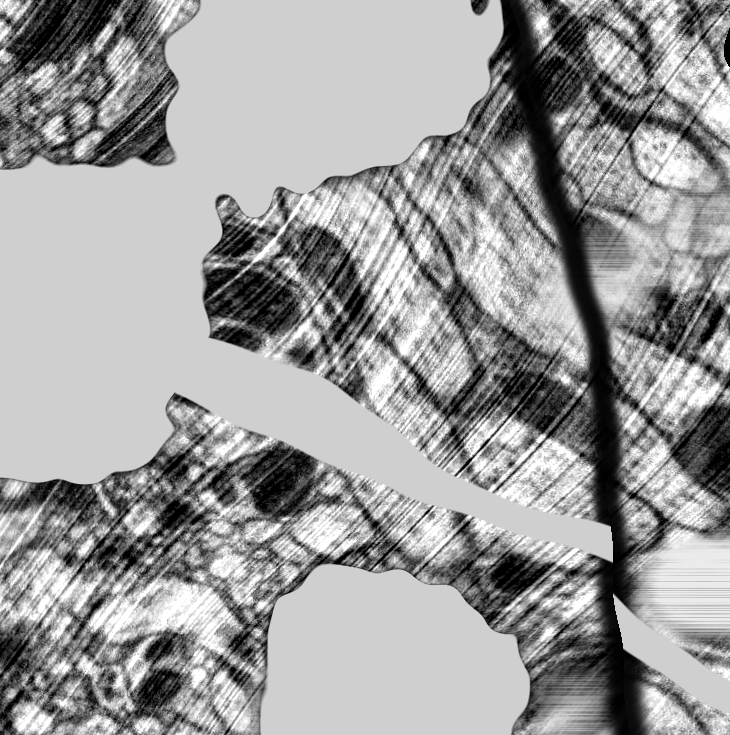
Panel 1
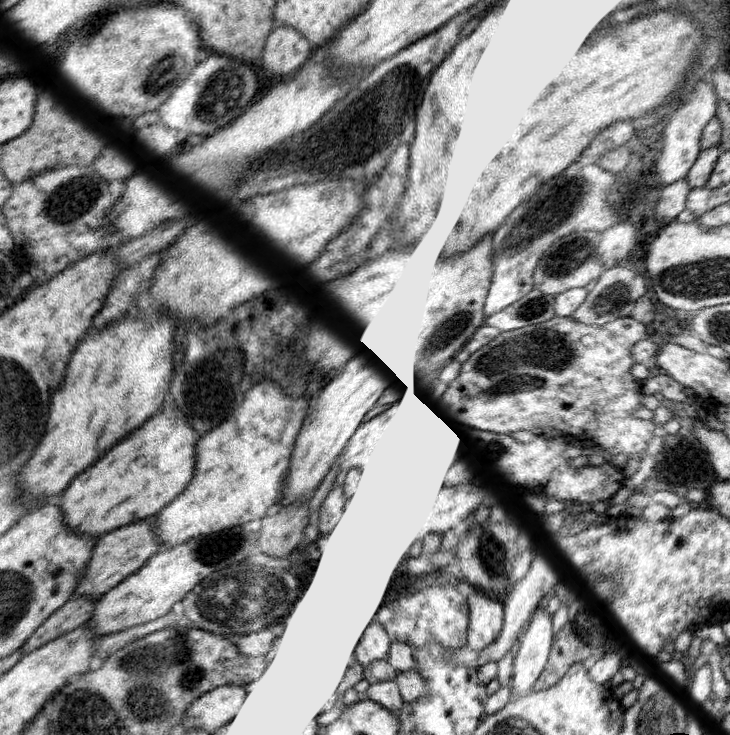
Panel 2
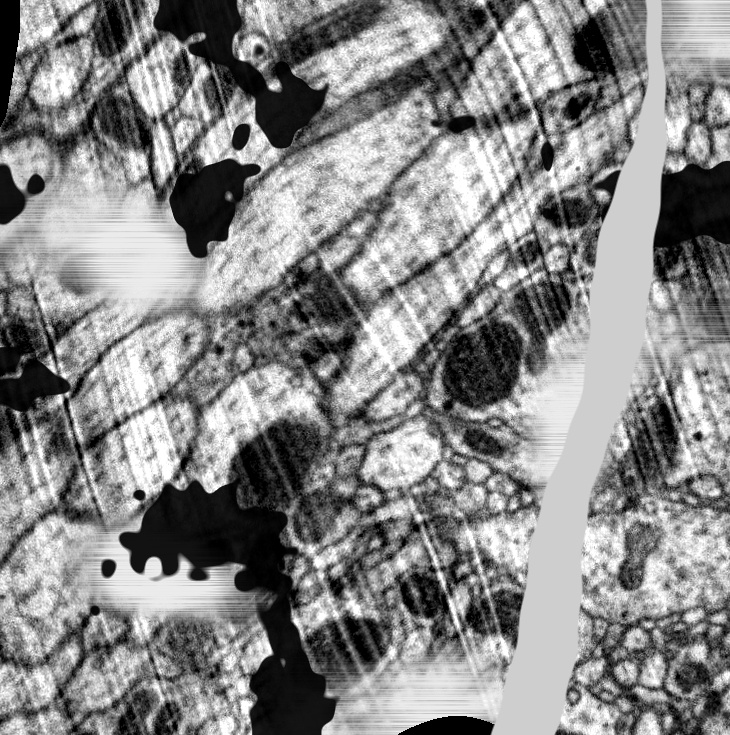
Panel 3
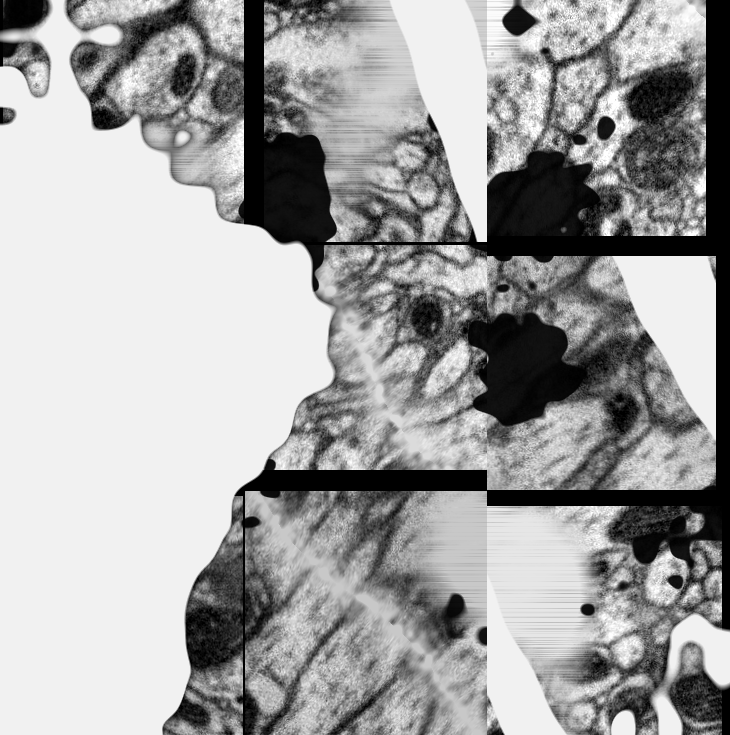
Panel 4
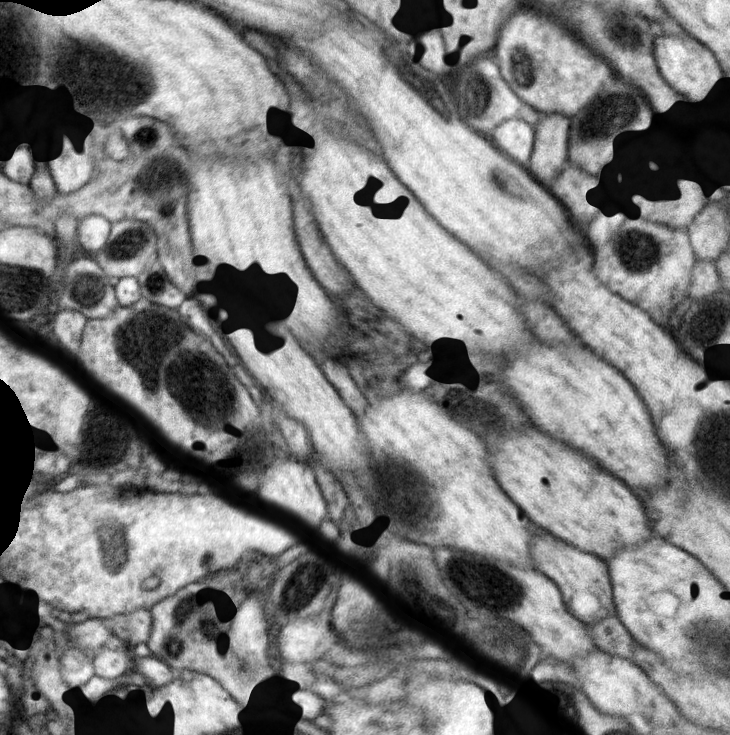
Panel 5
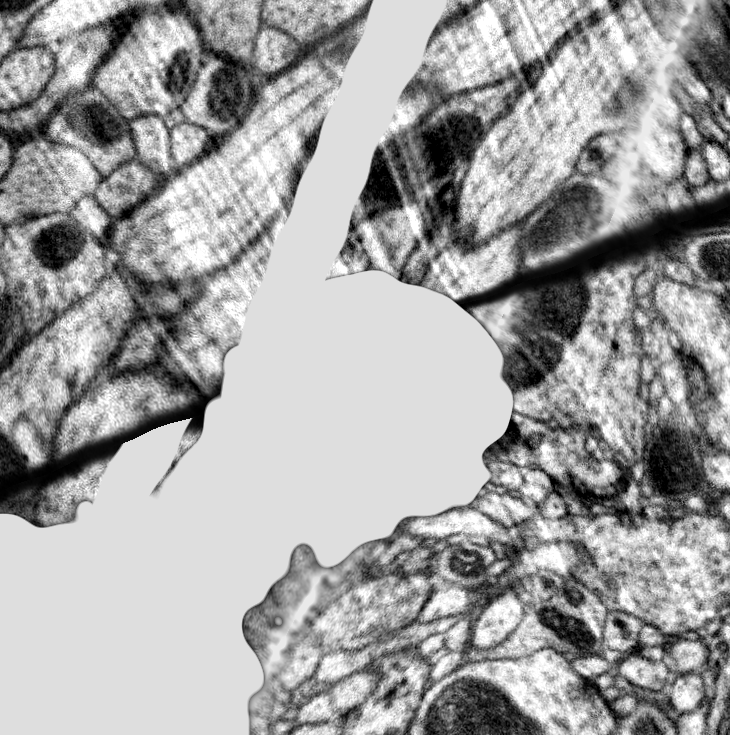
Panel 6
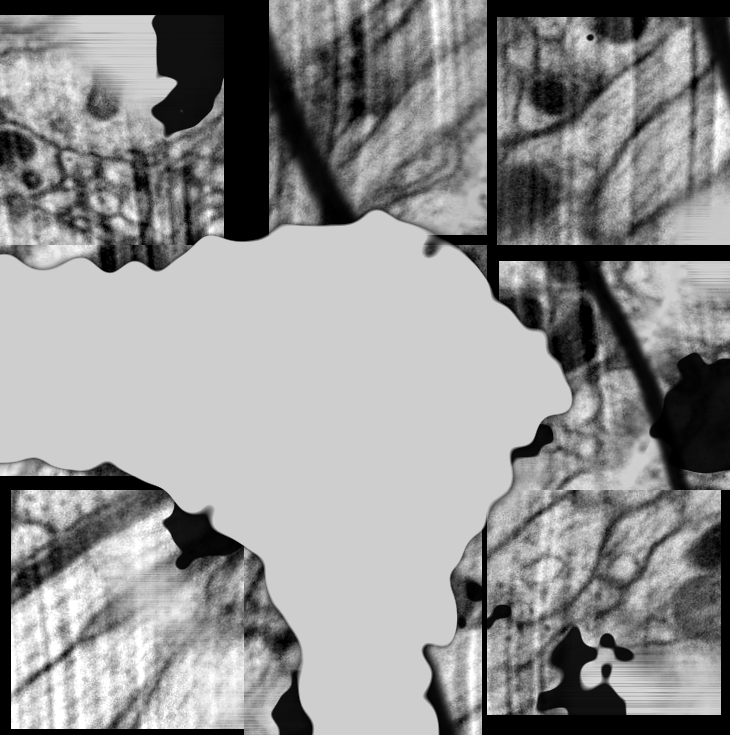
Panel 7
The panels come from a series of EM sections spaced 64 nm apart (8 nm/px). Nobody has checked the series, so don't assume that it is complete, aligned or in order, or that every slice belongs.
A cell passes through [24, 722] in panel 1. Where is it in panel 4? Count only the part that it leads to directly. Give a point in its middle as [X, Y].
[409, 157]

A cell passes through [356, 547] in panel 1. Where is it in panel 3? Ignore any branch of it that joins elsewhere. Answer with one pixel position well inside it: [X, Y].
[399, 458]

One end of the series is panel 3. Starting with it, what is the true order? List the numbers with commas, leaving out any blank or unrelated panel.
3, 7, 5, 4, 6, 2, 1

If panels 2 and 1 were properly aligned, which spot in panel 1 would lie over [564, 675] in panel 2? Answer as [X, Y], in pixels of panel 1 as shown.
[193, 720]

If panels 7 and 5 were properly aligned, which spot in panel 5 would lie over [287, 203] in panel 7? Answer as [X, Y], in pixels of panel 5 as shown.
[472, 471]

